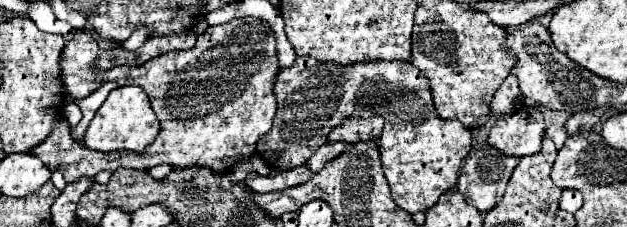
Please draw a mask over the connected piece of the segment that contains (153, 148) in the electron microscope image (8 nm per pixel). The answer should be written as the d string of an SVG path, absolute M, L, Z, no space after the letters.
M245 16L245 18L235 18L227 24L221 26L211 26L207 28L205 34L197 38L197 44L193 50L179 50L179 52L169 52L161 54L147 64L137 67L116 66L115 68L102 72L97 78L95 70L95 58L97 58L97 42L87 30L77 30L73 40L63 48L61 52L61 78L63 84L71 90L73 98L85 98L91 92L95 92L99 86L105 82L121 82L121 78L131 77L131 84L141 86L149 98L155 114L159 116L161 122L161 132L157 140L147 146L147 152L135 154L135 152L93 152L85 148L83 144L77 144L71 134L69 134L69 123L63 116L55 120L55 126L51 134L31 150L33 156L37 156L49 170L59 170L65 176L65 182L77 182L83 176L93 178L99 170L109 170L115 172L115 168L135 168L135 170L149 170L157 164L171 164L177 168L187 168L187 166L207 166L215 172L225 172L231 170L239 160L245 160L253 156L257 140L271 130L273 118L275 118L275 94L273 94L273 80L279 70L279 60L277 60L277 50L275 50L275 34L271 26L265 20Z

